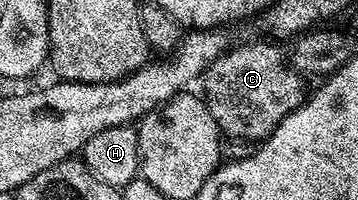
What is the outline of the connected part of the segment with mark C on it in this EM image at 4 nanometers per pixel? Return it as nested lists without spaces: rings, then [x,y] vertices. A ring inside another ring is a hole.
[[[246,43],[242,47],[233,46],[219,55],[204,70],[202,98],[208,104],[210,117],[220,126],[221,132],[232,139],[256,139],[263,141],[274,133],[274,129],[294,109],[298,109],[306,98],[305,80],[292,70],[289,60],[272,43]]]

